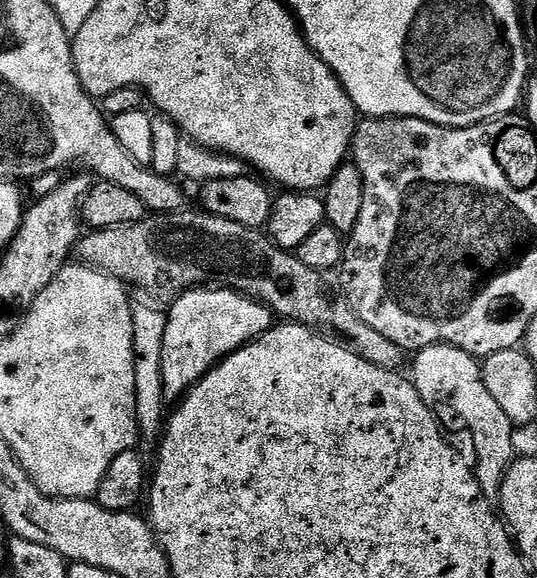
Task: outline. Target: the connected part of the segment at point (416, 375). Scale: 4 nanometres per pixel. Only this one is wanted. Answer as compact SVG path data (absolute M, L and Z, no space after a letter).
M439 342L433 346L417 350L413 358L416 359L412 362L410 381L418 392L421 403L427 406L431 413L437 415L443 425L445 422L446 425L453 426L458 433L468 437L468 442L472 445L472 454L476 457L476 466L474 462L476 485L483 488L485 499L495 499L499 495L504 474L514 461L514 453L512 454L514 424L510 420L510 416L506 416L506 412L502 412L498 400L494 400L494 396L490 396L480 371L481 363L472 355L462 352L462 348L454 348L448 342Z

